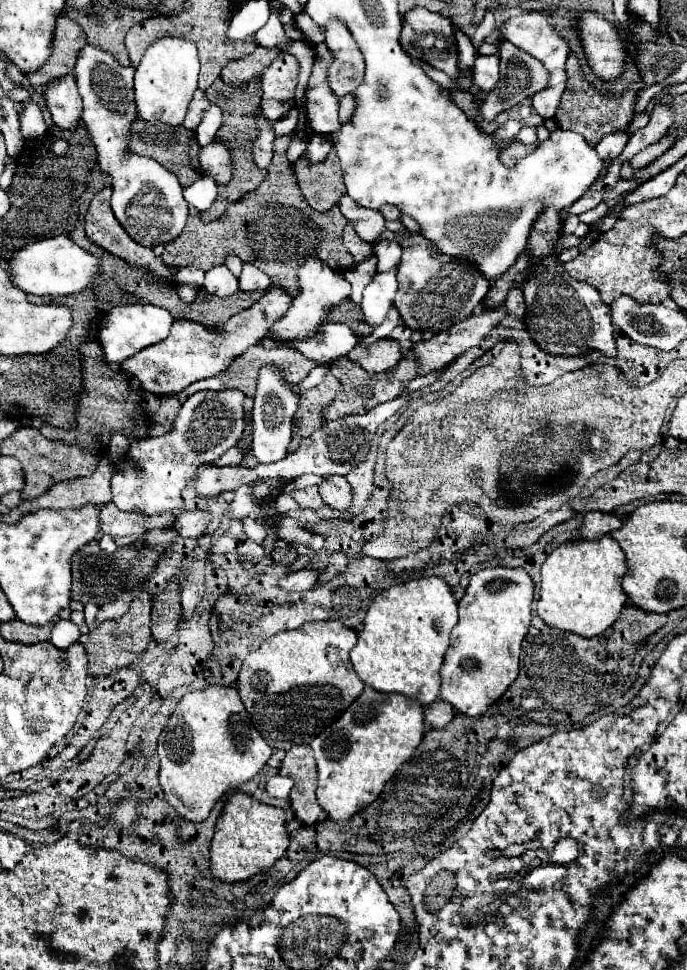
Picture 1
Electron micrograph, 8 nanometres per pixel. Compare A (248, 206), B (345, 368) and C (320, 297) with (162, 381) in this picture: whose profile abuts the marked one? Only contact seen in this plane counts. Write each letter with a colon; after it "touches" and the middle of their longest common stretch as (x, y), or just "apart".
A: touches (284, 288)
B: apart
C: touches (280, 317)

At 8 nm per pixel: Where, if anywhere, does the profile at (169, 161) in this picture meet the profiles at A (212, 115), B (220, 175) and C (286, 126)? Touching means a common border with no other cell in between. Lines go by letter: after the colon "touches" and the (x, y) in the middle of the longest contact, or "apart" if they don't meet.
A: touches (196, 138)
B: touches (199, 161)
C: apart

